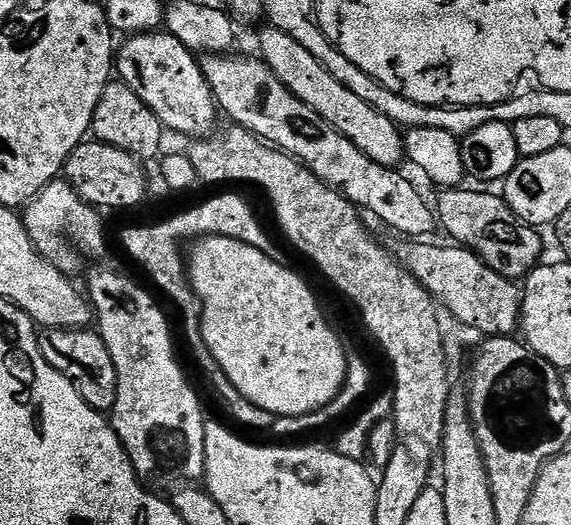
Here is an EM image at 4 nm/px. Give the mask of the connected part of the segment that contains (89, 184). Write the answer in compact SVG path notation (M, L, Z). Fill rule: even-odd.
M85 140L78 148L74 148L74 152L70 152L62 174L78 192L78 196L89 206L93 208L105 206L108 210L132 210L135 206L142 205L144 197L148 194L148 178L144 175L144 166L145 163L141 159L135 158L130 152L126 152L122 148L114 148L105 142Z

